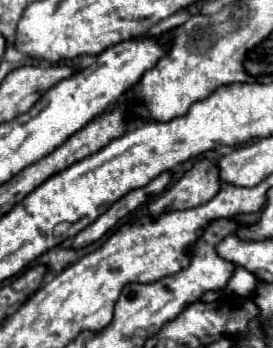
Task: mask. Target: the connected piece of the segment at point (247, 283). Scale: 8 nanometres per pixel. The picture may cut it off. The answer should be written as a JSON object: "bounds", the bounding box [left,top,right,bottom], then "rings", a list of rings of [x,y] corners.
{"bounds":[225,267,257,297],"rings":[[[237,267],[235,273],[231,275],[231,279],[227,281],[225,291],[233,293],[233,295],[239,295],[239,297],[247,297],[247,295],[253,293],[255,285],[257,285],[257,279],[255,279],[247,269]]]}

